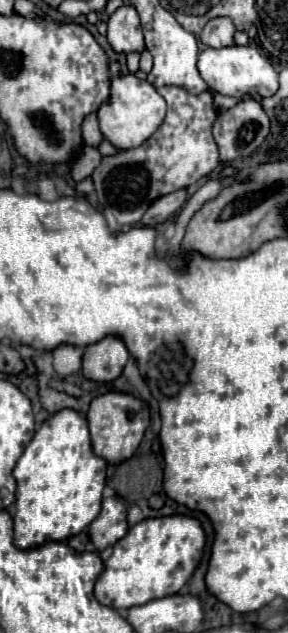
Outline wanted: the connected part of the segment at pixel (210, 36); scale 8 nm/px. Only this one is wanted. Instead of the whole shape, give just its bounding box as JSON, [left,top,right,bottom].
[201,17,235,47]

